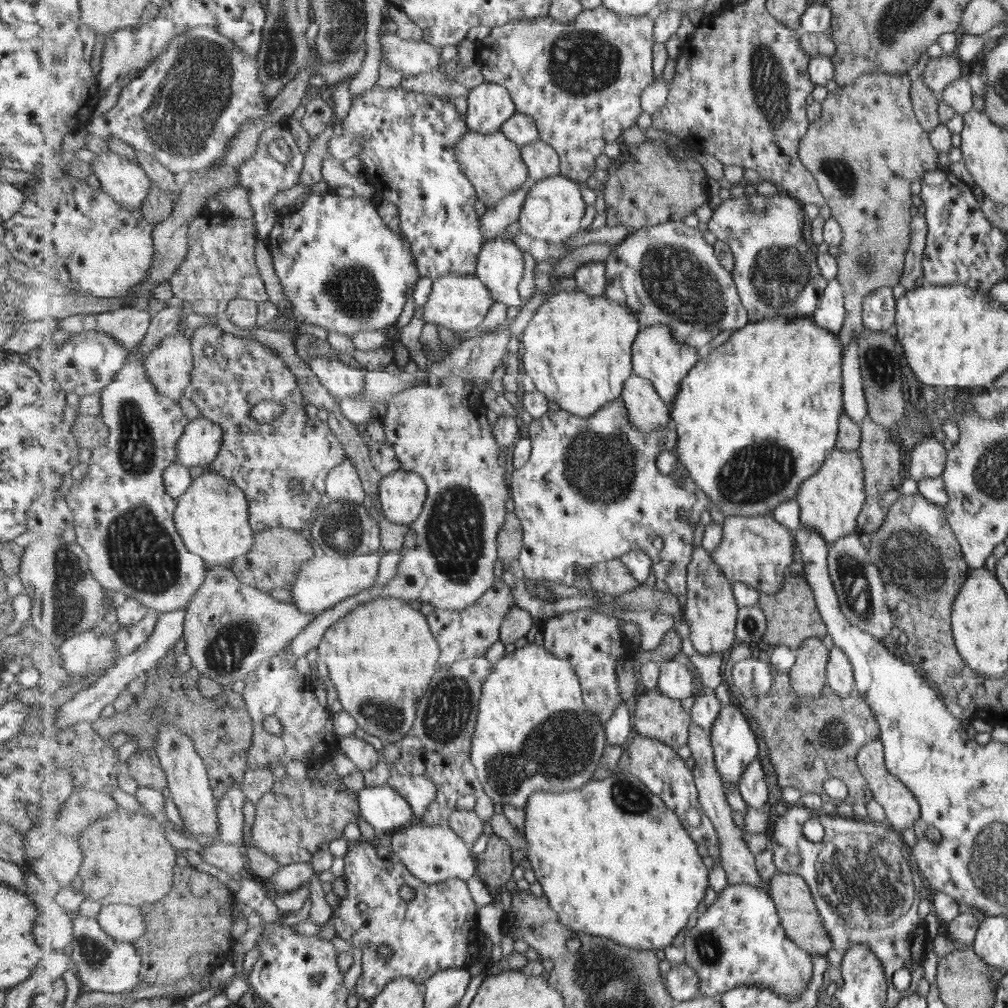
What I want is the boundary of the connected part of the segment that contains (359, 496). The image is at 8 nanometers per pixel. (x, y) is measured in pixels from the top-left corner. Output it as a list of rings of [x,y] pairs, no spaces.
[[[347,460],[327,476],[326,494],[336,505],[345,502],[365,502],[367,494],[351,460]]]

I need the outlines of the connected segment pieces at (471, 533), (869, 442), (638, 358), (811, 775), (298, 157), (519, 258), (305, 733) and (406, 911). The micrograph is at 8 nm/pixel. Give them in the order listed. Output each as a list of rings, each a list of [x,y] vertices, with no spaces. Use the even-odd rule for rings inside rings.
[[[447,376],[440,380],[441,384],[437,388],[431,388],[426,384],[418,385],[417,387],[407,388],[406,390],[396,394],[387,408],[387,414],[383,418],[383,427],[386,434],[386,442],[393,446],[399,461],[403,464],[404,470],[415,472],[423,476],[428,486],[428,497],[423,512],[418,517],[418,520],[411,523],[409,532],[405,537],[405,545],[403,550],[400,551],[400,562],[398,563],[397,574],[382,587],[377,586],[375,592],[378,598],[383,597],[395,597],[398,599],[404,599],[407,601],[418,600],[421,603],[427,603],[432,605],[435,610],[444,609],[445,611],[455,611],[460,609],[467,609],[474,606],[478,600],[495,584],[495,562],[499,558],[498,554],[498,534],[503,528],[503,525],[507,522],[507,500],[511,499],[512,492],[510,490],[510,475],[512,470],[511,465],[511,450],[503,450],[497,440],[495,440],[494,425],[489,424],[486,416],[486,408],[480,401],[480,392],[475,388],[469,389],[465,385],[465,380],[461,376]]]
[[[867,416],[862,424],[862,445],[859,452],[865,472],[865,486],[867,502],[859,515],[859,525],[855,533],[873,535],[876,533],[887,518],[887,511],[891,503],[895,501],[900,492],[901,456],[899,455],[898,443],[893,432],[885,426],[879,426],[873,422],[873,418]]]
[[[656,324],[653,327],[642,328],[642,332],[634,342],[632,354],[634,374],[648,379],[661,399],[671,407],[682,390],[683,380],[690,370],[695,369],[703,355],[701,350],[678,344],[674,340],[671,328],[666,324]]]
[[[738,643],[735,649],[729,652],[731,656],[726,656],[724,666],[727,672],[723,682],[734,691],[731,695],[731,703],[741,705],[755,718],[768,749],[770,763],[776,773],[777,785],[781,789],[798,787],[804,793],[818,792],[826,802],[843,804],[847,808],[847,812],[843,814],[845,818],[869,821],[869,801],[872,795],[870,786],[859,768],[859,750],[869,742],[869,738],[880,738],[879,724],[869,702],[857,690],[847,698],[840,697],[828,684],[825,692],[819,697],[799,696],[795,684],[791,682],[791,672],[787,673],[784,670],[773,670],[774,677],[779,678],[779,682],[775,682],[775,694],[771,694],[771,697],[747,698],[743,694],[735,694],[740,693],[741,690],[737,690],[739,688],[733,684],[733,668],[739,662],[739,656],[745,660],[751,658],[753,652],[751,652],[751,645],[742,643]]]
[[[283,118],[280,124],[275,124],[261,133],[258,149],[253,156],[249,156],[249,158],[241,164],[239,174],[237,174],[239,175],[239,186],[247,190],[248,201],[254,212],[253,217],[256,219],[258,238],[261,241],[267,241],[279,216],[279,214],[271,208],[273,197],[275,197],[277,193],[285,191],[287,188],[293,188],[295,184],[301,182],[301,173],[303,173],[303,152],[301,152],[301,148],[297,146],[293,134],[289,132],[287,120],[288,118]],[[279,138],[283,138],[292,151],[291,159],[284,163],[278,162],[271,156],[271,152],[269,152],[269,142],[279,140]]]
[[[503,237],[487,240],[481,249],[477,268],[475,276],[489,287],[495,302],[523,306],[517,288],[523,280],[525,260],[517,244]]]
[[[281,654],[271,657],[264,661],[257,670],[250,673],[244,683],[242,694],[254,722],[254,737],[251,749],[249,749],[249,767],[247,767],[247,771],[257,770],[257,768],[274,768],[276,762],[282,762],[286,766],[291,760],[301,760],[309,769],[316,768],[320,770],[320,767],[327,763],[327,758],[332,753],[335,755],[335,752],[339,750],[340,742],[334,727],[334,713],[319,702],[312,685],[308,680],[301,679],[301,676],[295,670],[295,663],[291,660],[283,659]],[[269,716],[278,718],[283,726],[281,735],[276,736],[271,734],[269,730],[265,730],[263,724]]]
[[[373,842],[349,843],[344,859],[344,881],[348,892],[335,908],[337,915],[331,917],[335,936],[351,943],[362,951],[362,973],[356,983],[356,995],[363,999],[375,998],[386,986],[397,978],[411,978],[413,982],[425,984],[441,970],[473,967],[479,955],[481,928],[477,924],[478,904],[473,902],[467,882],[450,879],[437,884],[427,884],[411,874],[405,864],[396,857],[381,858]],[[402,891],[415,893],[411,900],[401,896]],[[381,946],[389,946],[393,955],[385,959],[379,954]]]

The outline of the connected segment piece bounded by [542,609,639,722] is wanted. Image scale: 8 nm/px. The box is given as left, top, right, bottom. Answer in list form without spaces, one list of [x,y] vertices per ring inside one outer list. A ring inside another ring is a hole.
[[[581,609],[567,611],[555,616],[544,624],[542,636],[544,647],[563,660],[570,661],[582,683],[582,693],[587,708],[593,710],[607,722],[615,714],[617,706],[624,703],[621,689],[619,689],[618,666],[626,663],[630,665],[639,651],[629,644],[623,634],[621,618]]]

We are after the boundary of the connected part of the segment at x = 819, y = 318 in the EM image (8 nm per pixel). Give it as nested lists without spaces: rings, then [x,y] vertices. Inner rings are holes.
[[[838,279],[828,281],[826,293],[823,295],[819,308],[814,312],[816,323],[822,328],[839,336],[846,322],[846,303],[844,288]]]

